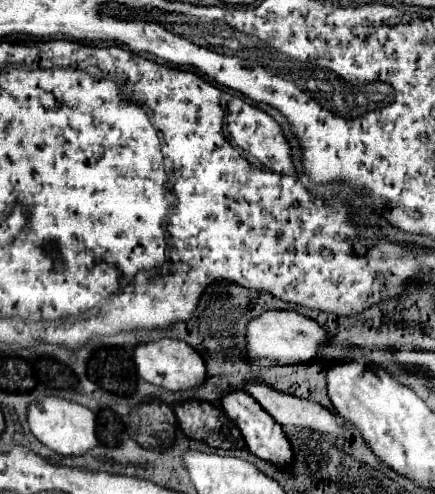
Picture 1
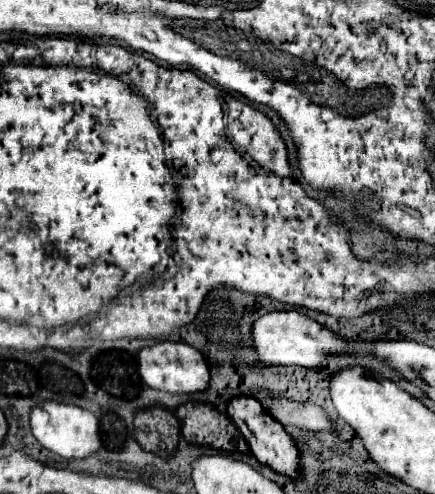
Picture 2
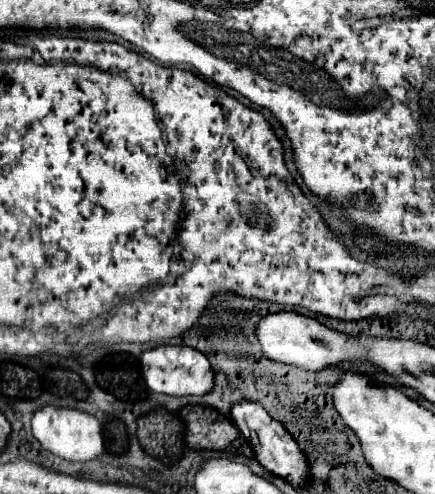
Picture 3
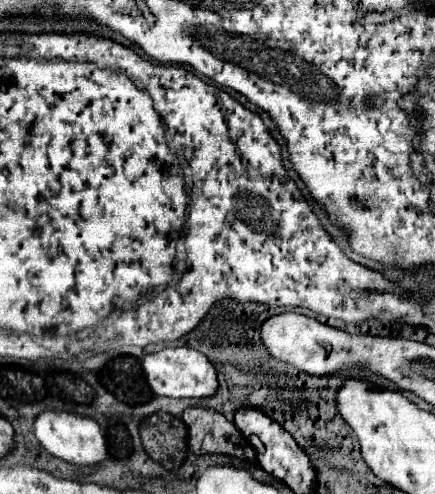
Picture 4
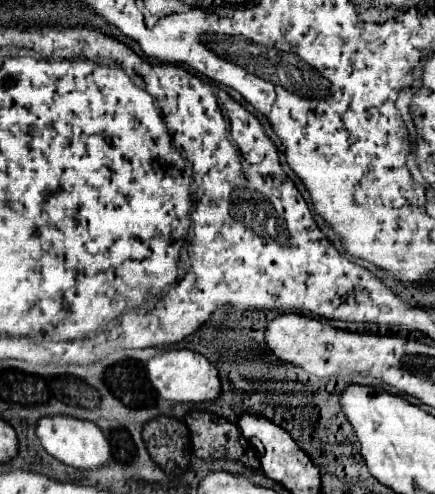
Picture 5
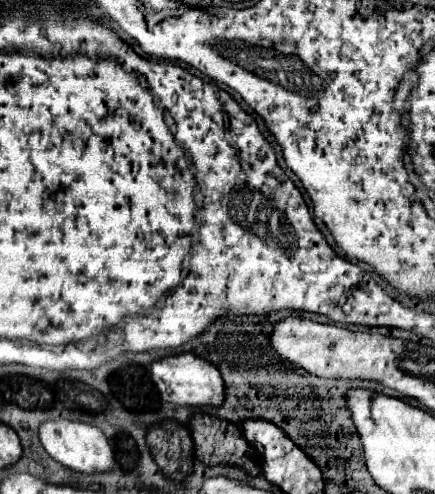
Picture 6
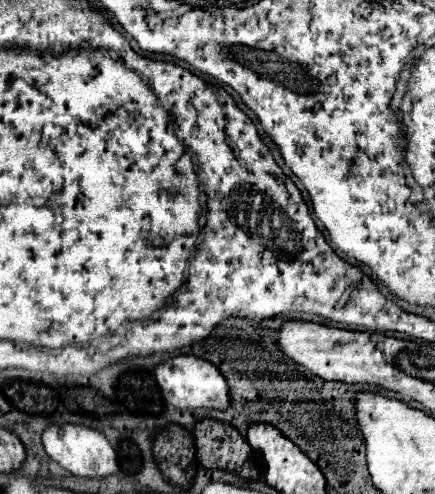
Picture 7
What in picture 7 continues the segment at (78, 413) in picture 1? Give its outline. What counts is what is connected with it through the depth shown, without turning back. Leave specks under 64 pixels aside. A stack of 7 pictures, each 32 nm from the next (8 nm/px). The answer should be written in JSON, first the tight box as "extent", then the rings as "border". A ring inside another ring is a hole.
{"extent":[42,424,119,478],"border":[[[66,424],[64,428],[48,426],[42,434],[42,442],[44,442],[44,448],[46,448],[48,456],[54,462],[58,462],[64,470],[68,470],[72,476],[78,476],[78,478],[106,478],[106,476],[114,476],[119,471],[114,448],[104,438],[104,434],[100,434],[92,428],[84,428],[84,426],[76,426],[76,424]]]}

